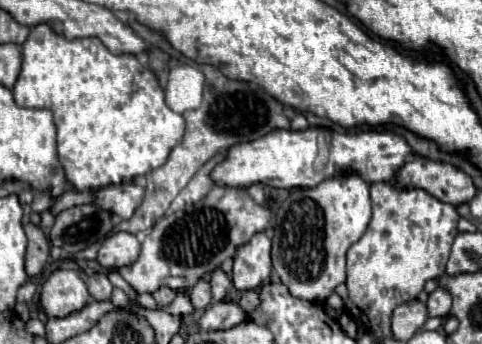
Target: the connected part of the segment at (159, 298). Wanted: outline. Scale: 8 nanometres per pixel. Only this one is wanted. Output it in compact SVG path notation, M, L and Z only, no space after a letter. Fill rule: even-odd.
M160 287L158 291L154 291L154 293L152 293L152 297L156 299L156 303L158 303L160 307L168 307L168 305L174 301L176 291L172 291L170 287Z

